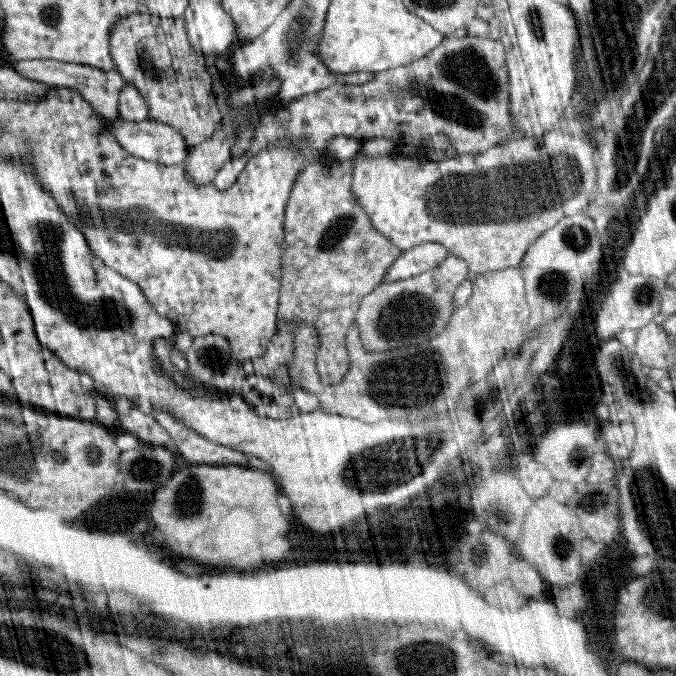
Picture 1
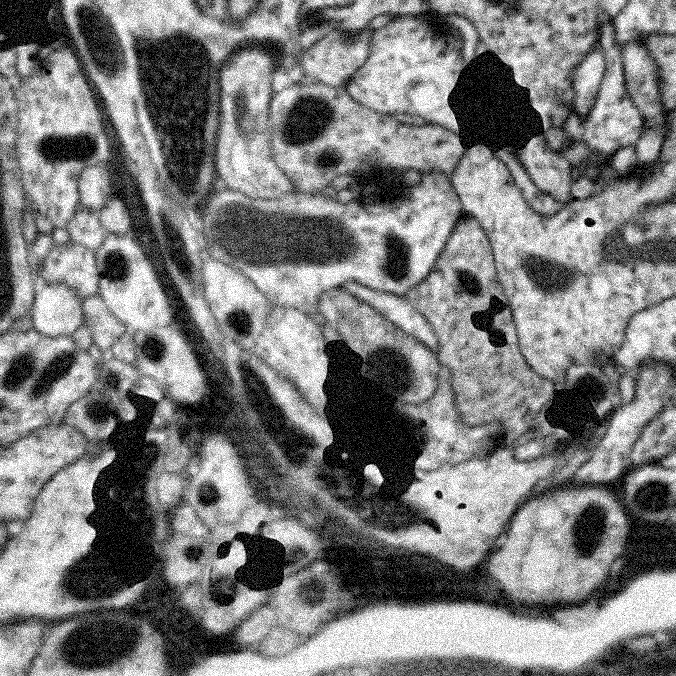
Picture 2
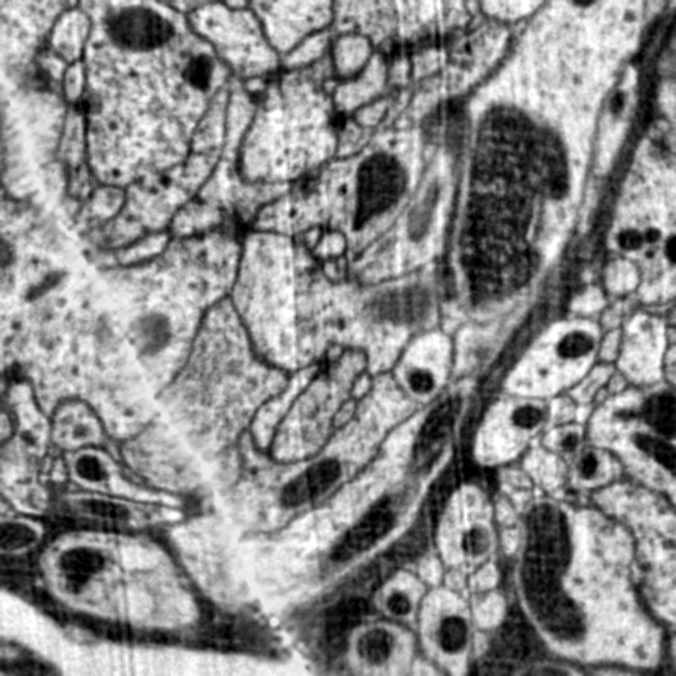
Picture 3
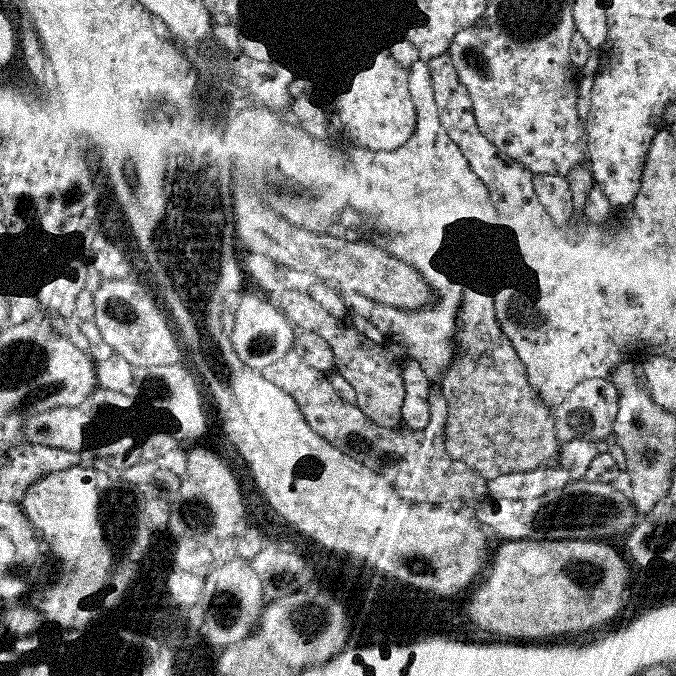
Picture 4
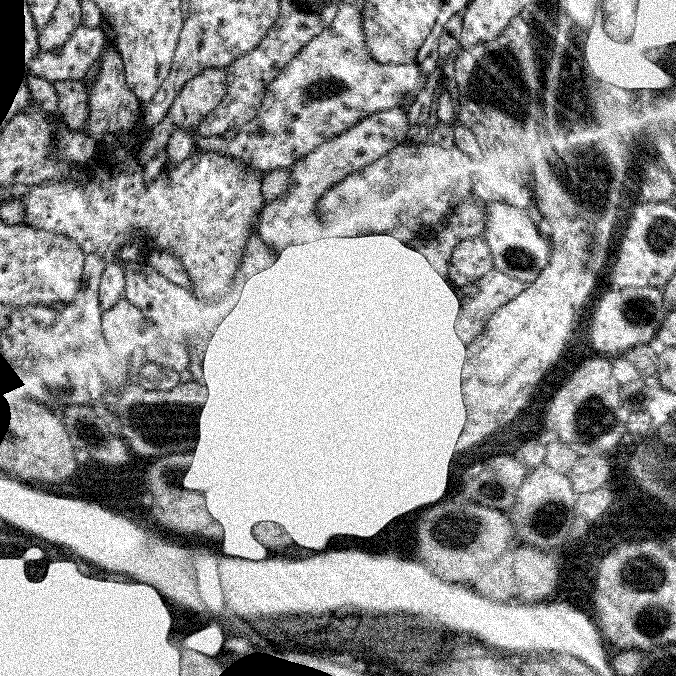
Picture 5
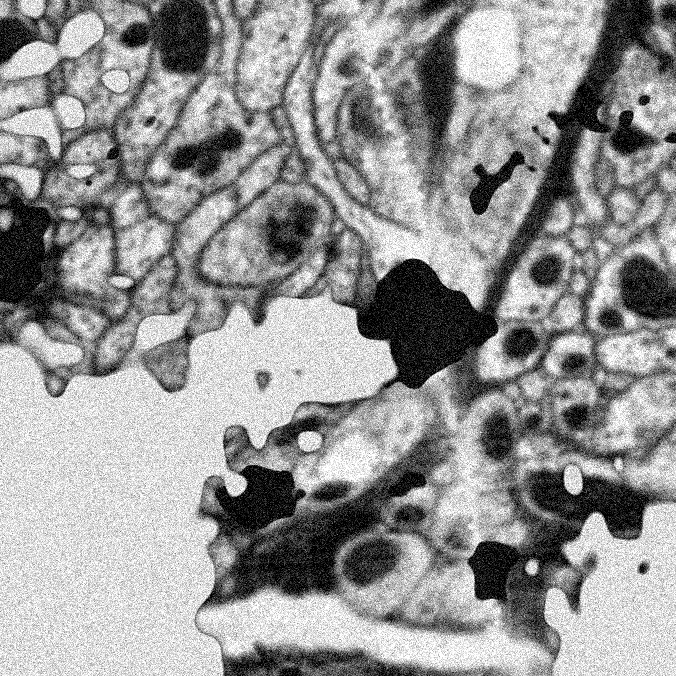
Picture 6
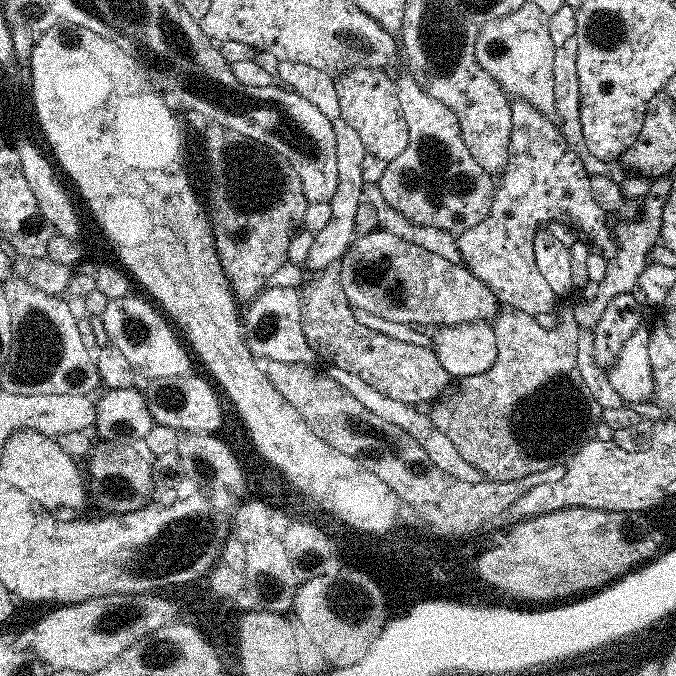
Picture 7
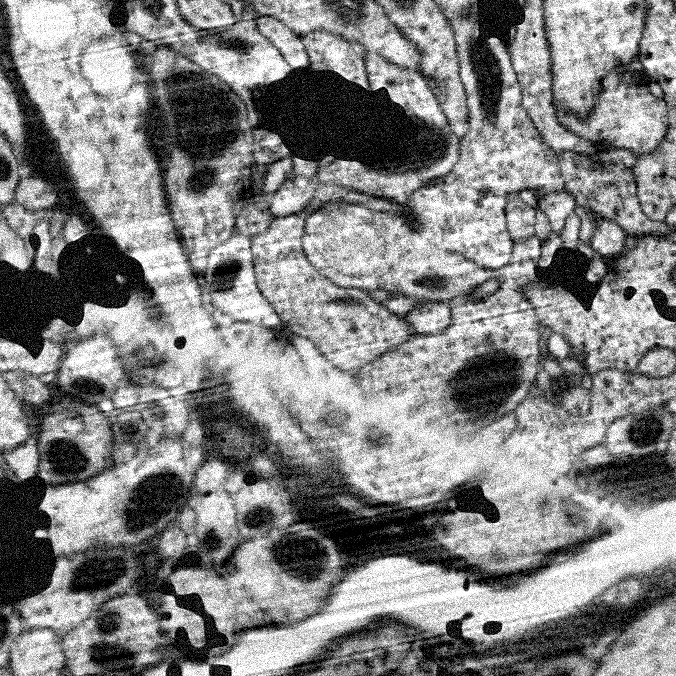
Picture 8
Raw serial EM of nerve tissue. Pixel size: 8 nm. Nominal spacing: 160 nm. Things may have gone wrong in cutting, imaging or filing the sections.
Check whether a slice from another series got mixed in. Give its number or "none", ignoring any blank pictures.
none

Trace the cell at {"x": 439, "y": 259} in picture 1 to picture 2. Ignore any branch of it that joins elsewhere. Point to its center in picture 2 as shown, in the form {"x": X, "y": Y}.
{"x": 397, "y": 308}

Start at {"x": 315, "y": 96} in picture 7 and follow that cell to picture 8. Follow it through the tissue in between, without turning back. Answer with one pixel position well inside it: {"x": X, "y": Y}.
{"x": 291, "y": 44}

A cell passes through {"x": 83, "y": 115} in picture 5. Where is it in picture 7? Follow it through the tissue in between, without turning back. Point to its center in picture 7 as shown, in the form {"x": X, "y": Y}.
{"x": 634, "y": 240}

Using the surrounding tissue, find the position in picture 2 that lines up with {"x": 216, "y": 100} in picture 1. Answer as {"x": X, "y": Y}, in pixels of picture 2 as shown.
{"x": 558, "y": 141}

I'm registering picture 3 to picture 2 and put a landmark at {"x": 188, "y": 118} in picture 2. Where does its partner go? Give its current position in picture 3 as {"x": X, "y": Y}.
{"x": 508, "y": 182}

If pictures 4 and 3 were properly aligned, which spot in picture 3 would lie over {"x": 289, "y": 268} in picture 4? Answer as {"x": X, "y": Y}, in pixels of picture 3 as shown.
{"x": 379, "y": 294}

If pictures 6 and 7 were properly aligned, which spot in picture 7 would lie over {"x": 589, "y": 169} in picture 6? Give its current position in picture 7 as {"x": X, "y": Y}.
{"x": 62, "y": 240}

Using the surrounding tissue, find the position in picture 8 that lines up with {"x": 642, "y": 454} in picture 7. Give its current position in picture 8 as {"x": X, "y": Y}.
{"x": 571, "y": 415}

